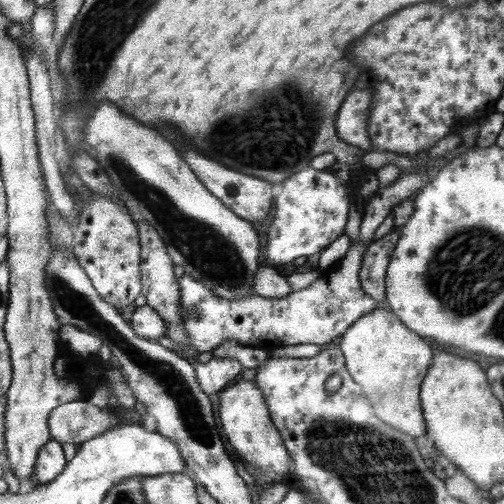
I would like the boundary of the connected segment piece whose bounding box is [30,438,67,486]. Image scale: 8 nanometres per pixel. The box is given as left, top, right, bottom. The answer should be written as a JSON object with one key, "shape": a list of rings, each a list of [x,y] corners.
{"shape":[[[50,440],[40,447],[35,465],[35,476],[30,479],[34,486],[48,483],[62,473],[66,466],[62,443]]]}

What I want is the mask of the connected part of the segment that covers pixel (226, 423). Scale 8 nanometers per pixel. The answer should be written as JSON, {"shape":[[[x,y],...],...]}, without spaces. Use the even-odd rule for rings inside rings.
{"shape":[[[252,381],[231,382],[220,394],[220,430],[226,442],[234,448],[235,459],[252,464],[256,470],[267,470],[291,478],[292,460],[280,433],[270,418],[262,397],[262,390]]]}

